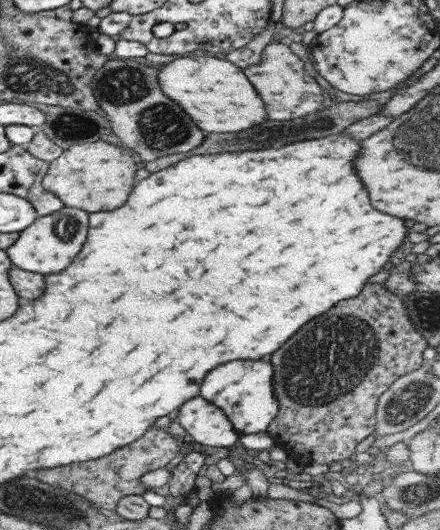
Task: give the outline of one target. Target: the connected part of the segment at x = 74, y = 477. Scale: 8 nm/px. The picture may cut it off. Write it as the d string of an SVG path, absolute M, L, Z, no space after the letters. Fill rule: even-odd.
M155 425L148 428L148 431L140 439L113 451L110 455L88 462L72 463L66 467L44 469L44 471L38 471L34 477L48 485L58 483L64 489L85 497L98 508L114 511L121 497L142 495L148 491L148 487L141 483L141 477L150 470L164 468L169 460L176 457L177 453L179 453L179 447L173 435L167 429Z

